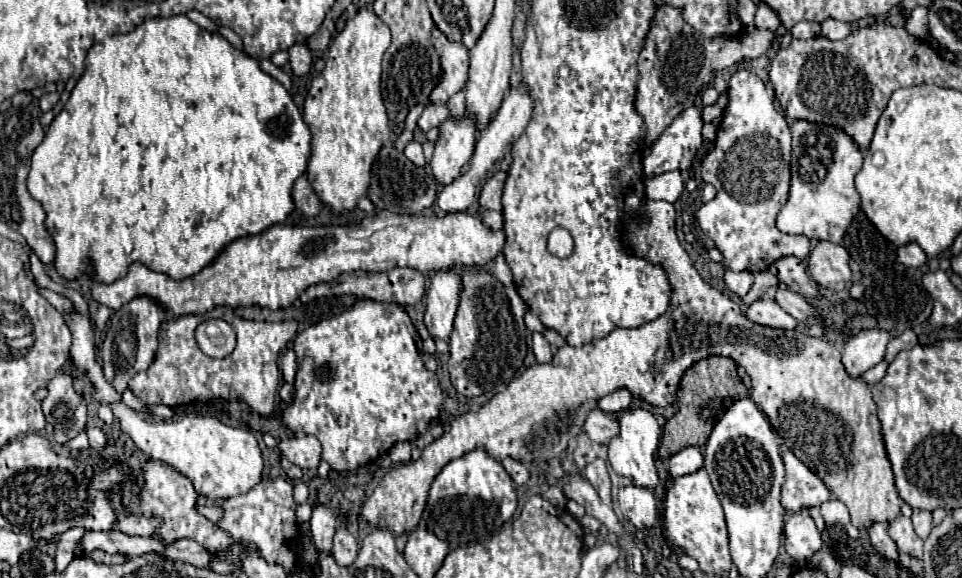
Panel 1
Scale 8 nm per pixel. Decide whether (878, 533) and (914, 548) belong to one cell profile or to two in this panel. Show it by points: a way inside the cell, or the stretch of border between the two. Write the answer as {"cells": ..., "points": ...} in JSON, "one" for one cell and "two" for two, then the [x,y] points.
{"cells":"two","points":[[888,524],[888,533],[890,534],[890,537],[896,542],[899,552]]}

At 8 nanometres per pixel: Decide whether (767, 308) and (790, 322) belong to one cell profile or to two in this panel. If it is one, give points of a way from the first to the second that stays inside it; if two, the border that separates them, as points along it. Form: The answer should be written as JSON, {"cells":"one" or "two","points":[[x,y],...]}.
{"cells":"one","points":[[779,314]]}

